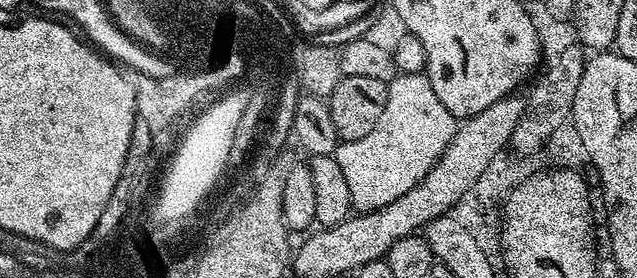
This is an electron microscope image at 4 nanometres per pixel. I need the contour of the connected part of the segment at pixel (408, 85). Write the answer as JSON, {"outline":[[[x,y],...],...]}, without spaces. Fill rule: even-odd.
{"outline":[[[398,74],[387,85],[387,108],[383,116],[379,116],[379,124],[375,124],[375,129],[367,132],[363,140],[341,142],[335,151],[351,192],[353,210],[357,212],[378,210],[391,204],[391,200],[415,188],[432,167],[429,163],[429,138],[425,136],[429,134],[429,110],[440,102],[435,88],[431,88],[429,75]]]}

